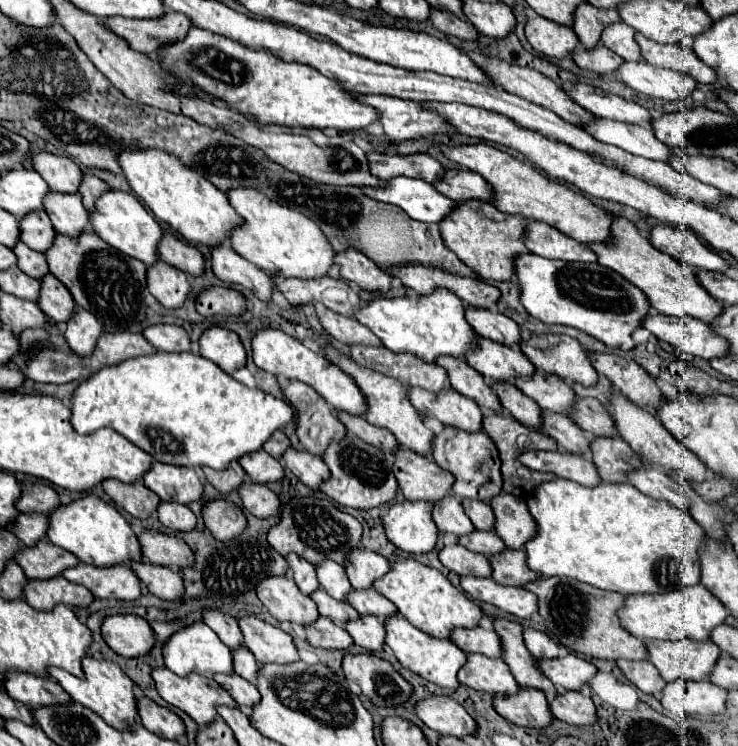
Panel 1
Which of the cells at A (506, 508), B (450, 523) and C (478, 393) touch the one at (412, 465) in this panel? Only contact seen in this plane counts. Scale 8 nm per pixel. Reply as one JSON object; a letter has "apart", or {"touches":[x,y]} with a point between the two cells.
{"A":"apart","B":{"touches":[442,497]},"C":"apart"}

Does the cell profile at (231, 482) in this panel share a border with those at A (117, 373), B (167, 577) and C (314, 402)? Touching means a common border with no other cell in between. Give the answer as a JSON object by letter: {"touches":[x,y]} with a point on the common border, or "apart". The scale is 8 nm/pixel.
{"A":{"touches":[218,469]},"B":"apart","C":"apart"}

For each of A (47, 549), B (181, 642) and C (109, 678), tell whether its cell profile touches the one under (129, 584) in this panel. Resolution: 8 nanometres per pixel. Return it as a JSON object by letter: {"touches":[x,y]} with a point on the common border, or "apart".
{"A":{"touches":[69,568]},"B":"apart","C":"apart"}

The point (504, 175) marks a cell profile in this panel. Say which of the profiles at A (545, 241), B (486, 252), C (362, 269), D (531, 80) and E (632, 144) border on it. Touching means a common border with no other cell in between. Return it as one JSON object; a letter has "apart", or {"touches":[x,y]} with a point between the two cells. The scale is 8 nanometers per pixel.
{"A":{"touches":[560,231]},"B":{"touches":[507,212]},"C":"apart","D":"apart","E":"apart"}

